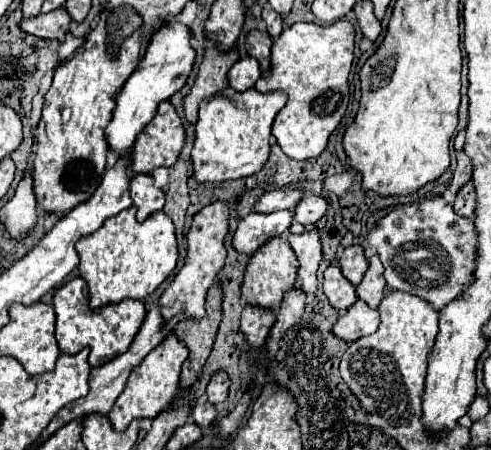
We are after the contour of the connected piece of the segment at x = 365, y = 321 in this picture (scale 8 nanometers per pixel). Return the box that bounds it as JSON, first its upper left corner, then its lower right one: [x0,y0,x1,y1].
[332,300,380,342]

